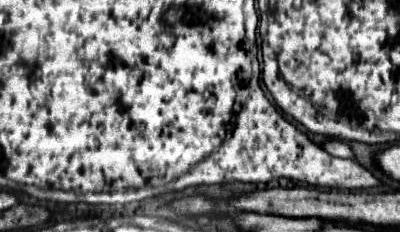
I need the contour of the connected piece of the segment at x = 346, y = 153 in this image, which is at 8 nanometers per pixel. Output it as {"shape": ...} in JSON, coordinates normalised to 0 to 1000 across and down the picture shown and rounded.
{"shape":[[[815,603],[805,621],[805,638],[815,655],[825,655],[830,672],[845,672],[845,681],[880,681],[880,647],[870,638],[865,612],[850,612],[850,603]]]}

